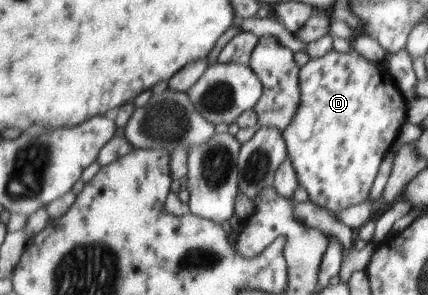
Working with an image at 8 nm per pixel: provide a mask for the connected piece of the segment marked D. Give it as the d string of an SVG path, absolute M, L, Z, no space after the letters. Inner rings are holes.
M332 49L326 56L309 59L301 66L298 78L299 107L292 122L282 133L298 186L303 187L312 204L333 213L365 202L369 186L377 174L377 166L405 122L405 98L393 84L393 78L389 78L377 63L366 62L353 50L344 54Z

